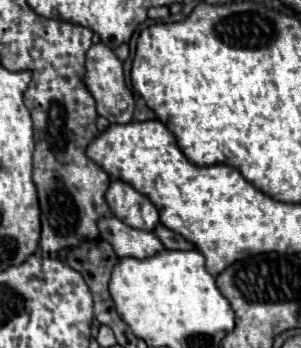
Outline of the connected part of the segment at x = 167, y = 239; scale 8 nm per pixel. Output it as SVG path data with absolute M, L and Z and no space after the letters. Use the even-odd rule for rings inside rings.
M157 226L155 230L155 236L161 240L161 244L167 248L167 250L191 250L193 244L189 244L185 238L181 238L179 234L171 232L169 228L165 226Z

